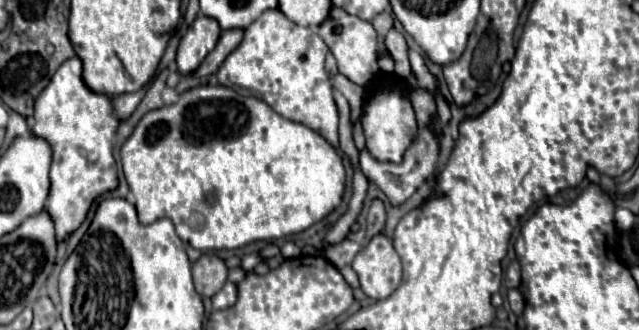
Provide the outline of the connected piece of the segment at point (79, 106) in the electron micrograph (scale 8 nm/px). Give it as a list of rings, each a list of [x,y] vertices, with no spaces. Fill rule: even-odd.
[[[69,58],[61,64],[49,86],[35,102],[35,124],[31,134],[47,140],[53,150],[51,188],[45,212],[53,218],[57,242],[69,238],[87,218],[87,212],[97,196],[119,186],[117,166],[113,158],[113,136],[119,120],[111,114],[111,98],[91,92],[81,80],[81,60]]]

